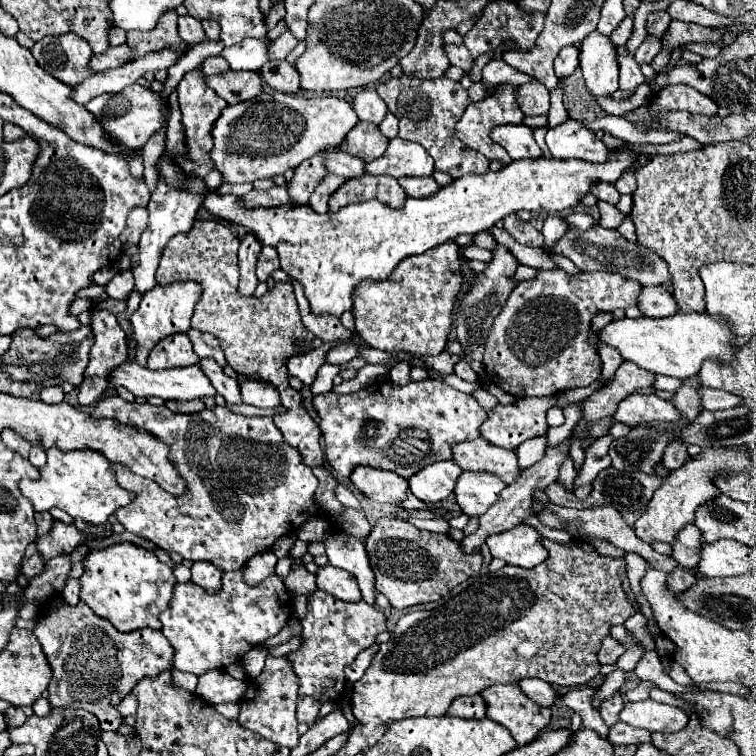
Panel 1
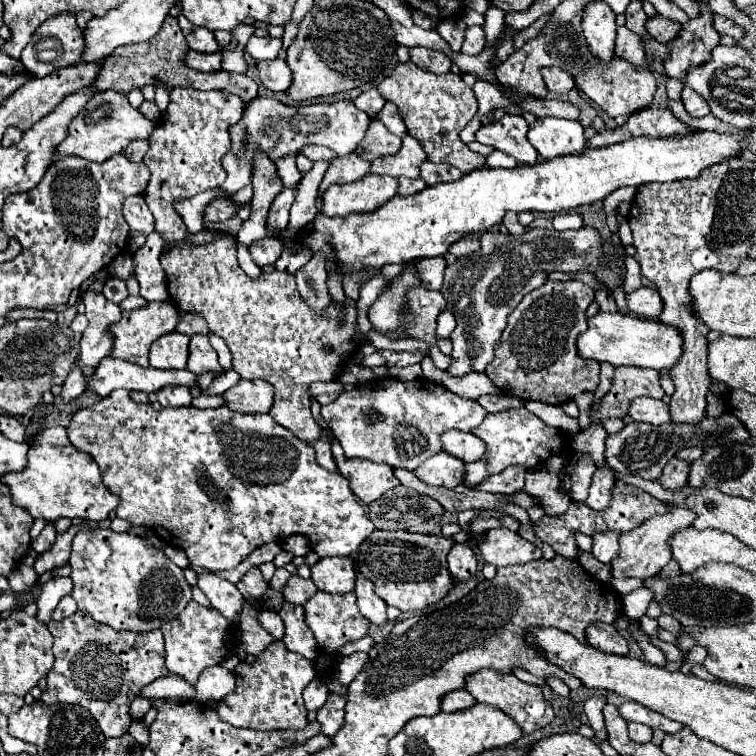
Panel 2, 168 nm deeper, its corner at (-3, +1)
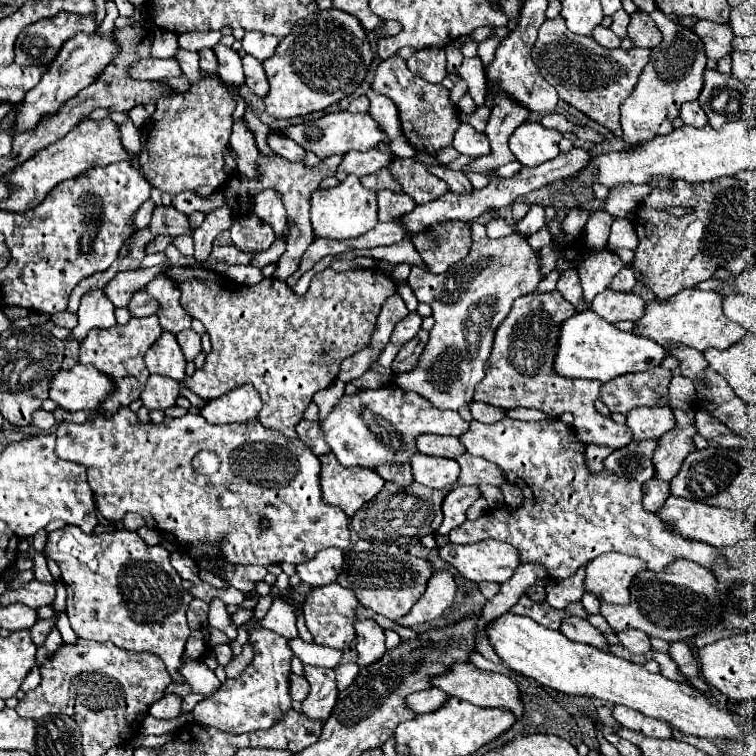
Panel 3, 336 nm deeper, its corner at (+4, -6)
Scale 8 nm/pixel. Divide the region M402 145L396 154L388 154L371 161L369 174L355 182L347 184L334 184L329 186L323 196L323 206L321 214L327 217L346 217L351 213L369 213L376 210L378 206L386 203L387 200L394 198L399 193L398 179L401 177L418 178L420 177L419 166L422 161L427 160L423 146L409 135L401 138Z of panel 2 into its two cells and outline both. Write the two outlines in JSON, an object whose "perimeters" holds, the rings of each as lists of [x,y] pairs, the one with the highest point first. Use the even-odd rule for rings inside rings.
{"perimeters":[[[[409,135],[401,138],[402,145],[396,154],[388,154],[371,161],[369,173],[387,175],[396,179],[401,177],[420,177],[419,166],[427,160],[423,146]]],[[[369,173],[355,182],[329,186],[324,193],[320,212],[330,218],[346,217],[351,213],[369,213],[398,193],[398,179]]]]}

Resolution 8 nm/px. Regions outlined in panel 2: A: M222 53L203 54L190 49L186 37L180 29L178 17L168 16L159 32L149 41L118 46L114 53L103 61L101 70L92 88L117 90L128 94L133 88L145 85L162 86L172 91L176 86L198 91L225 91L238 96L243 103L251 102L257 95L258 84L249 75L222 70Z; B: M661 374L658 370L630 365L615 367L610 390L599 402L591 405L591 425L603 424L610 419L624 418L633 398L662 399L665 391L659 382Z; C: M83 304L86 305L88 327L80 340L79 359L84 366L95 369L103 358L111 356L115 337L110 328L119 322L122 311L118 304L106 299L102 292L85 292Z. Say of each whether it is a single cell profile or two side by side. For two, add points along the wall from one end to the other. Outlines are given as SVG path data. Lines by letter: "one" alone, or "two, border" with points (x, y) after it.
A: two, border (190, 49), (185, 54), (183, 61), (191, 68), (205, 72), (221, 70)
B: one
C: one

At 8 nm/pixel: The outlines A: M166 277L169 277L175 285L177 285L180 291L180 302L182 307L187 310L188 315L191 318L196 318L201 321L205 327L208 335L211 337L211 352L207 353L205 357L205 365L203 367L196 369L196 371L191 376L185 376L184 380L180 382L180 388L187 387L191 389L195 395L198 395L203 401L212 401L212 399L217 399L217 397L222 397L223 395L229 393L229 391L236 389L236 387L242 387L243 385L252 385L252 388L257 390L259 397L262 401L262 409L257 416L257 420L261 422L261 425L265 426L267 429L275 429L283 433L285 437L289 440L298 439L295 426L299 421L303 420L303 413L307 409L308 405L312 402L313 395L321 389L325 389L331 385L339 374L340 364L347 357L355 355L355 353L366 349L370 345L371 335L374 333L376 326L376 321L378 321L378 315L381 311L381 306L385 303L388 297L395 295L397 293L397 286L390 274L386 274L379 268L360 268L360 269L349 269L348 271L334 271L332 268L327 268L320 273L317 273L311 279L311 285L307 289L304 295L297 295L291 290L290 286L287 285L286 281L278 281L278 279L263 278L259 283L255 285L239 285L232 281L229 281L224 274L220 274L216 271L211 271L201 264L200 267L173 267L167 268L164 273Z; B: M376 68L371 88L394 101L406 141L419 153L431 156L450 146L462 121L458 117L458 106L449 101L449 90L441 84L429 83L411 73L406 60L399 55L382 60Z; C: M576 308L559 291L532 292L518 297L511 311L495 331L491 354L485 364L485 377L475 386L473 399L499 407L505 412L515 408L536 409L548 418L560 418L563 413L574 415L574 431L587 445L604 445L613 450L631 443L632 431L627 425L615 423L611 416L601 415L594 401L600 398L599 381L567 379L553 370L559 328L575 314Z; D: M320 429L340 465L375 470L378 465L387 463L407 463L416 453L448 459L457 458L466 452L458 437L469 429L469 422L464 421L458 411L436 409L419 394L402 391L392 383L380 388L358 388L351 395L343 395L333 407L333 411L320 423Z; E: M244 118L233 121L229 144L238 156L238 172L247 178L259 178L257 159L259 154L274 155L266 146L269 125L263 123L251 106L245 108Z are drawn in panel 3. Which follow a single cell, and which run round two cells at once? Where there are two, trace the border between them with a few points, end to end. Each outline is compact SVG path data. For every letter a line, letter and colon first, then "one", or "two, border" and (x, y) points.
A: one
B: one
C: one
D: two, border (457, 438), (452, 435), (422, 433), (415, 440), (415, 448), (418, 452)
E: two, border (245, 117), (245, 121), (253, 133), (260, 153)

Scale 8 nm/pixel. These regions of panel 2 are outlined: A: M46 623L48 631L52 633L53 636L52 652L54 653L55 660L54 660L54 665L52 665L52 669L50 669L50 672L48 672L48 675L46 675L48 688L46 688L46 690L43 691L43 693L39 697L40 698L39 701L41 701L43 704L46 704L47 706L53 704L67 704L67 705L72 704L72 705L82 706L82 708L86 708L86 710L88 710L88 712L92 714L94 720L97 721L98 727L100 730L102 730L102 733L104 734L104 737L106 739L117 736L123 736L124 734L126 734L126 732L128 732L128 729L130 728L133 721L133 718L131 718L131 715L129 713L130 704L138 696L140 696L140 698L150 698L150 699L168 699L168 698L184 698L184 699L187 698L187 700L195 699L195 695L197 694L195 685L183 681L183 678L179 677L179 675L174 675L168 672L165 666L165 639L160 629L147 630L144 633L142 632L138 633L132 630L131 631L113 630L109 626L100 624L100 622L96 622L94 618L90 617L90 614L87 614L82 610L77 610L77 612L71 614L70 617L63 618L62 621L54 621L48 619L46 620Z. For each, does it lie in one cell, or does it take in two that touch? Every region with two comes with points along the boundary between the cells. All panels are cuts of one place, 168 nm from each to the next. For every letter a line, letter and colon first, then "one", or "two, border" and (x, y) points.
A: two, border (168, 674), (157, 677), (146, 684), (140, 690), (139, 695)

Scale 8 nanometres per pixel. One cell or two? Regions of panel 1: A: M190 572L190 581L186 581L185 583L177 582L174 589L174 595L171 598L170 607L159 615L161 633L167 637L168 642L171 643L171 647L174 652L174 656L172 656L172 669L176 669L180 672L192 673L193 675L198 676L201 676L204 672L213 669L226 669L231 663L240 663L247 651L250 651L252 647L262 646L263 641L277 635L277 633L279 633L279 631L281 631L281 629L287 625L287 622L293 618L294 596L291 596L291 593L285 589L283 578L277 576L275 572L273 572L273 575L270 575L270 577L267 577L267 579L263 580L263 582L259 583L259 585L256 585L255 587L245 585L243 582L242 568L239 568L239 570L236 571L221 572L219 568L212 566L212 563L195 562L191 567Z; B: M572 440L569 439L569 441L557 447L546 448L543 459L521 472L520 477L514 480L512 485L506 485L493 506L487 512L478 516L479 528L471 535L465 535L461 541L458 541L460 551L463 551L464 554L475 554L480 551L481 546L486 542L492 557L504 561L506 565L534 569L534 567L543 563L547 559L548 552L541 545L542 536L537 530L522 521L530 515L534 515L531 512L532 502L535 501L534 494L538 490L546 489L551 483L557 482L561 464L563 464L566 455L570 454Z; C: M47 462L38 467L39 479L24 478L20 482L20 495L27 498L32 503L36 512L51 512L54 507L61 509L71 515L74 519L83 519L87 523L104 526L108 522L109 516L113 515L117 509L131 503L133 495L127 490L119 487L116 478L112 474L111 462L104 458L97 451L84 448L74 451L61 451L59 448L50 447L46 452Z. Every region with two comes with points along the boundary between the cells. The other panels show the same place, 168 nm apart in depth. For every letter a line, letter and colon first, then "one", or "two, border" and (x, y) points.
A: two, border (223, 572), (220, 590), (214, 593), (208, 593), (190, 579)
B: two, border (522, 522), (518, 522), (501, 532), (491, 534), (486, 541)
C: one

